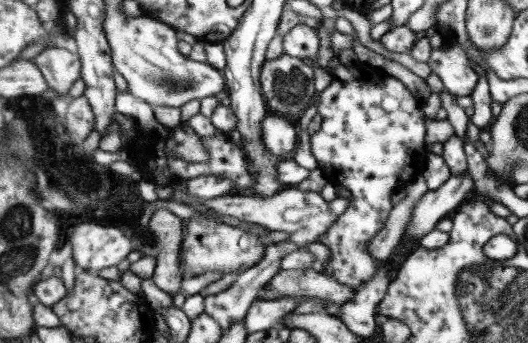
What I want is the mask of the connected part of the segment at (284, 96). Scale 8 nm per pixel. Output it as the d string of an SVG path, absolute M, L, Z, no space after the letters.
M283 53L275 59L267 59L260 73L261 93L266 107L281 117L290 116L293 119L301 117L317 97L313 80L313 68L298 57Z

